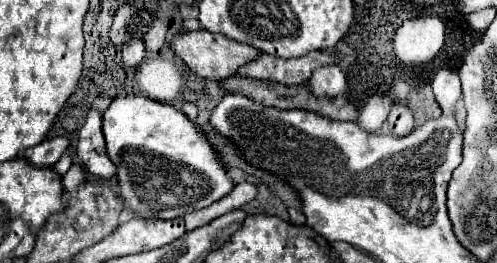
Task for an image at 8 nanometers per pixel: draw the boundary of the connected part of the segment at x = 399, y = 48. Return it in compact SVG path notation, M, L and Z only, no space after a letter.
M437 16L405 20L393 40L395 56L405 64L423 64L437 56L445 42L445 24Z

